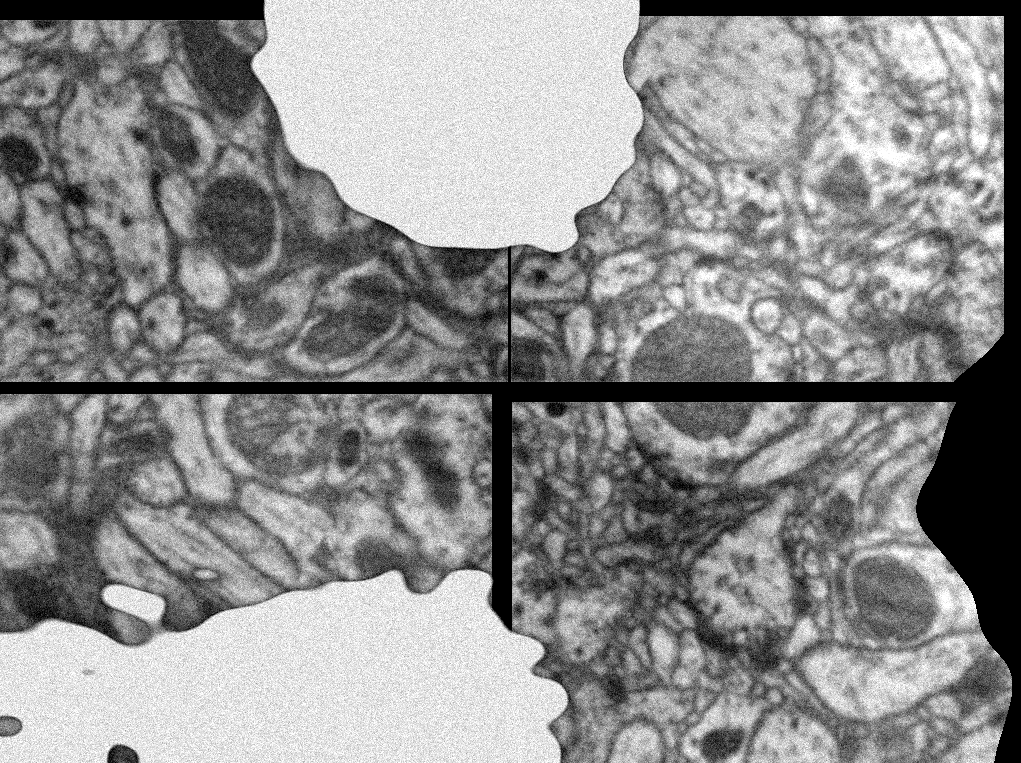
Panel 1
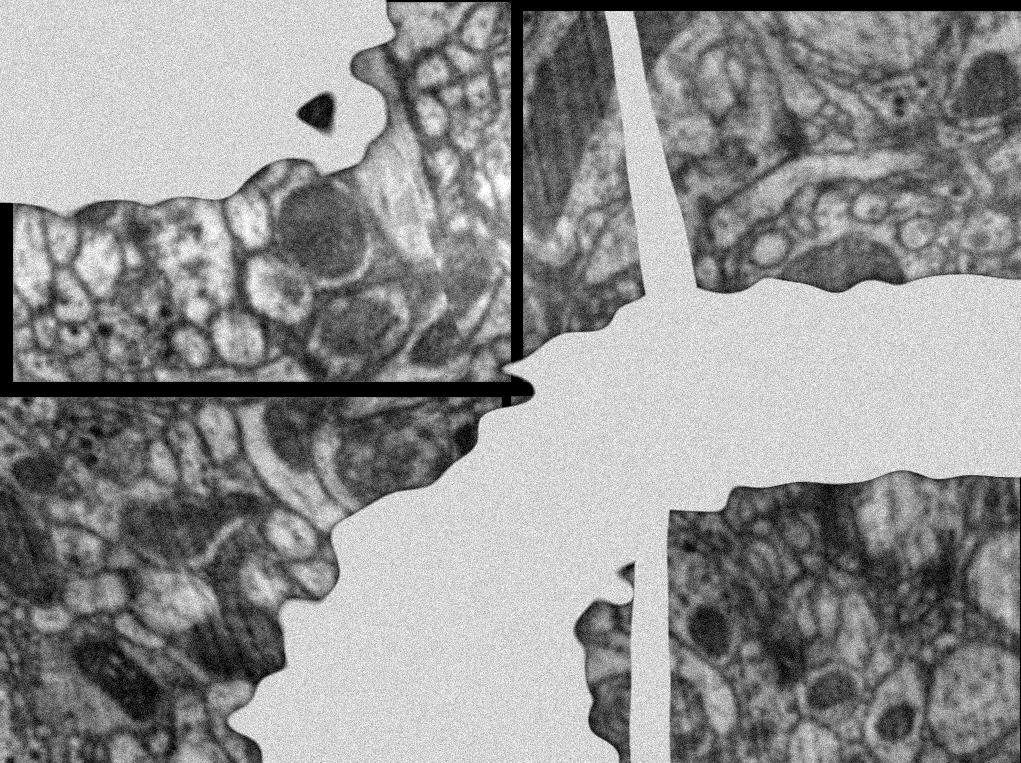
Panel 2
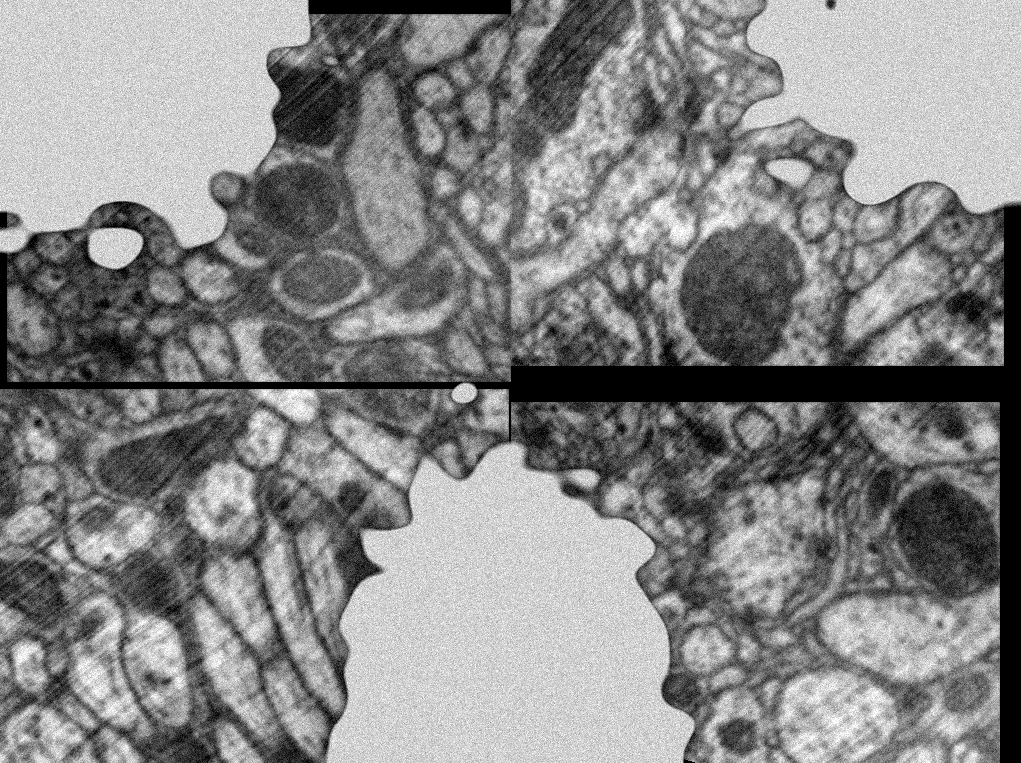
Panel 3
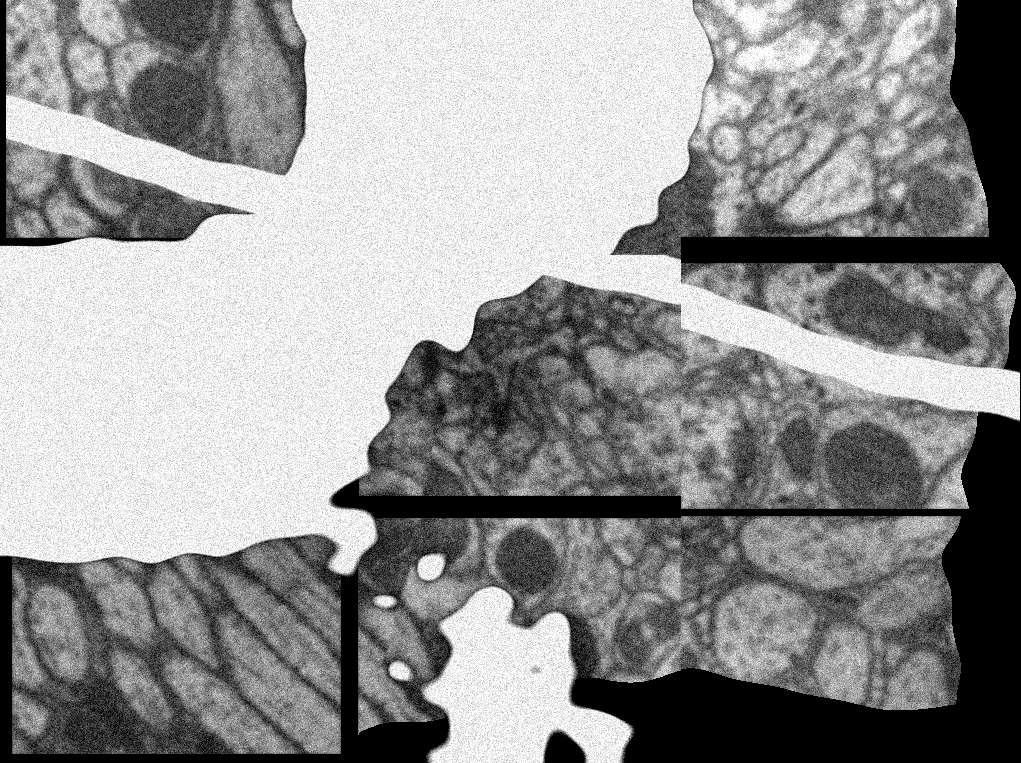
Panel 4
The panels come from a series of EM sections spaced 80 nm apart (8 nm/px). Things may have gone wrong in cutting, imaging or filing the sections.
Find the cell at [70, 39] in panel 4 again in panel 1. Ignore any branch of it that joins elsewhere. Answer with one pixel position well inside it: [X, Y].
[177, 199]

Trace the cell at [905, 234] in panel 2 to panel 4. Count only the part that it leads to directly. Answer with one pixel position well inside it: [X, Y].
[729, 145]

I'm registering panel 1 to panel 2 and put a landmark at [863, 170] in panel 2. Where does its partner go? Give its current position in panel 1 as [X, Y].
[723, 248]

